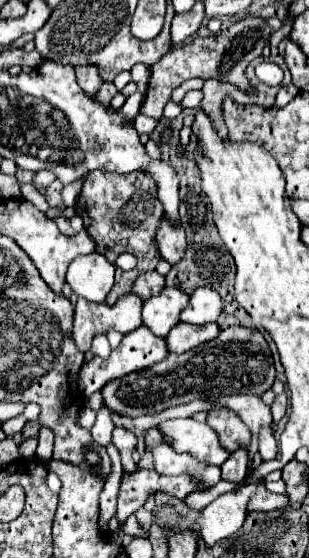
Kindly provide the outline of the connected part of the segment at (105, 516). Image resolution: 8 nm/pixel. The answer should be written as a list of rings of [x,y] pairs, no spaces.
[[[112,442],[106,446],[106,451],[112,460],[112,472],[100,494],[100,528],[104,532],[116,532],[120,528],[120,522],[116,518],[116,498],[122,478],[122,464],[120,464],[119,451]]]

